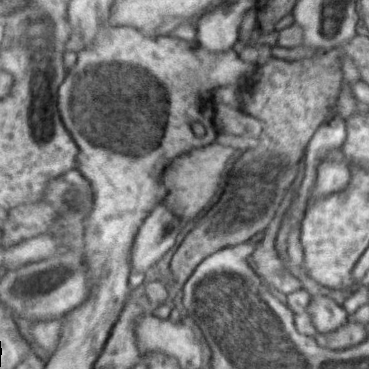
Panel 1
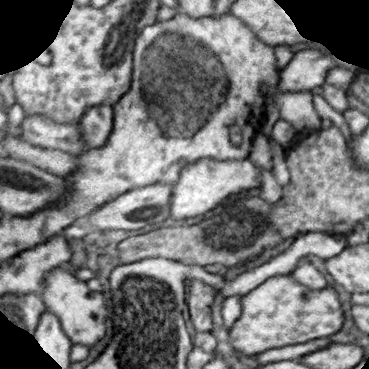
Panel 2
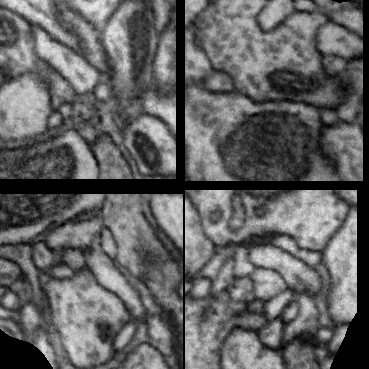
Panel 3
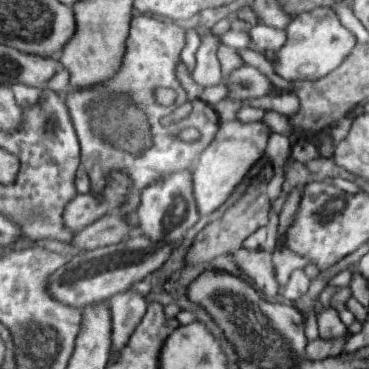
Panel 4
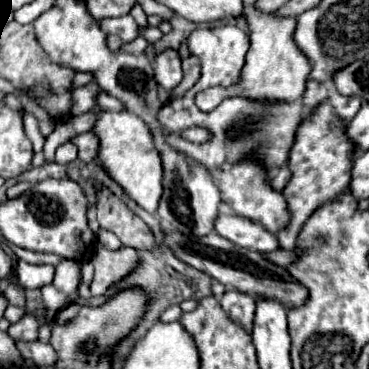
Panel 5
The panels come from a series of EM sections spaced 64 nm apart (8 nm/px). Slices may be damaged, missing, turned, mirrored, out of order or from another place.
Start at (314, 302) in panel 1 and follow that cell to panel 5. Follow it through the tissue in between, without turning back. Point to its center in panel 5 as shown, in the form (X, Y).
(25, 329)

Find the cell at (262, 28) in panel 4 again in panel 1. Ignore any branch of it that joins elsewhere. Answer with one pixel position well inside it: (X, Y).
(289, 38)

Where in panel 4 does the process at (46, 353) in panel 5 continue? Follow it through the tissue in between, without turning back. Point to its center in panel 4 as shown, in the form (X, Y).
(320, 349)

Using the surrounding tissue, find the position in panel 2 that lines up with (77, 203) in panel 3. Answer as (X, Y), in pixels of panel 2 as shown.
(168, 290)

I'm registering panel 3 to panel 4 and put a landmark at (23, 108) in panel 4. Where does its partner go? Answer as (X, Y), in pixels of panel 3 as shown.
(313, 63)

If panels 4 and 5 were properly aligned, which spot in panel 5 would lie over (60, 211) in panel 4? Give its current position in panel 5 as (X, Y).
(302, 216)

